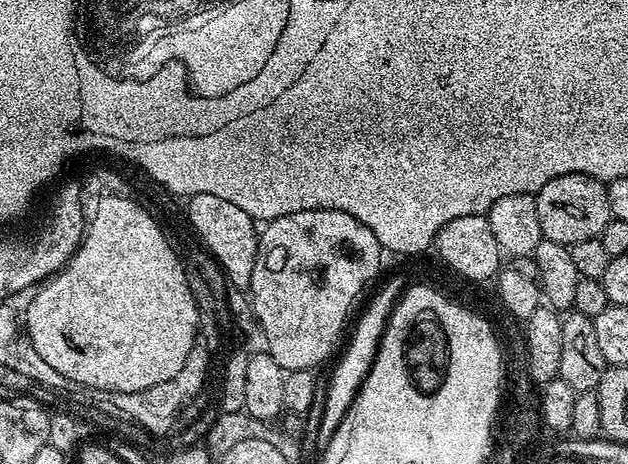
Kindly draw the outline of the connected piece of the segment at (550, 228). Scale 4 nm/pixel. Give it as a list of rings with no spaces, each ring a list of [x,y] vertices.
[[[579,173],[557,176],[546,183],[534,195],[542,239],[569,247],[585,239],[599,237],[612,218],[607,193],[605,182]]]

